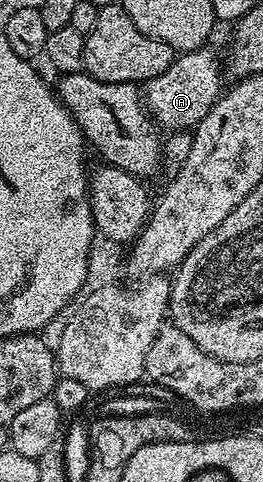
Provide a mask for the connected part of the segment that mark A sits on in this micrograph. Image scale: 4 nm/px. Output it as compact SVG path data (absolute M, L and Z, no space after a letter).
M204 46L196 50L196 52L185 52L176 55L175 60L169 66L169 70L165 70L157 78L146 81L145 87L142 89L141 95L148 112L151 113L152 120L163 130L166 130L166 128L172 128L175 132L181 131L182 128L194 130L205 118L205 114L209 114L209 110L221 95L219 72L221 76L221 64L220 61L219 64L215 61L215 52L211 49L211 46Z

